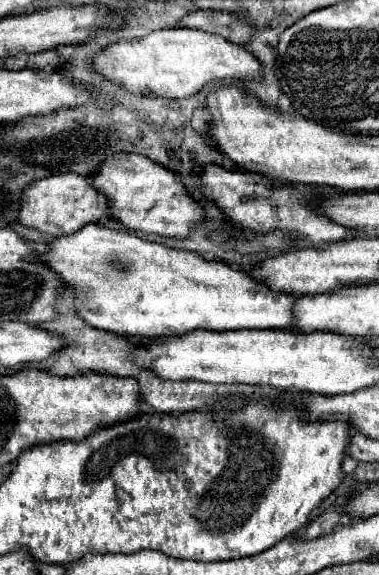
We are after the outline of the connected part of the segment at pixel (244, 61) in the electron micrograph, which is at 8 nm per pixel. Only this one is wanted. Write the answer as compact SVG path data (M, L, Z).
M164 28L154 30L144 38L108 44L90 58L90 64L94 72L100 72L104 78L136 96L186 98L200 92L202 86L220 82L228 76L260 80L260 62L246 48L216 34L188 28Z

